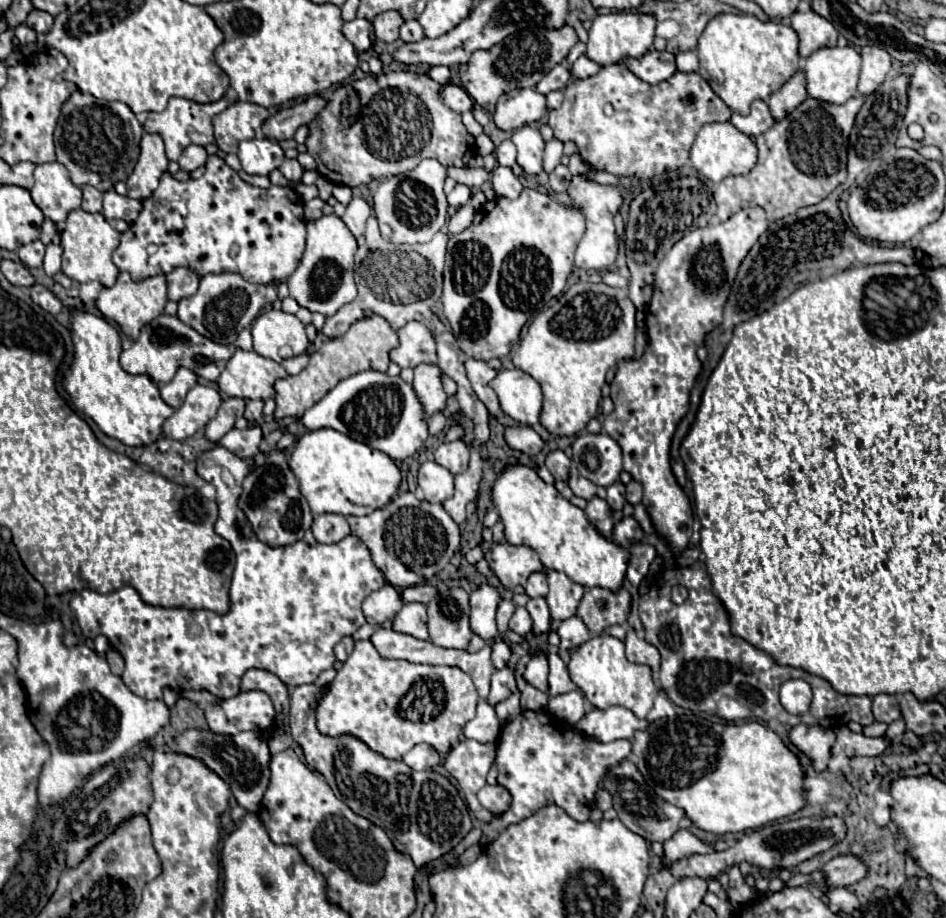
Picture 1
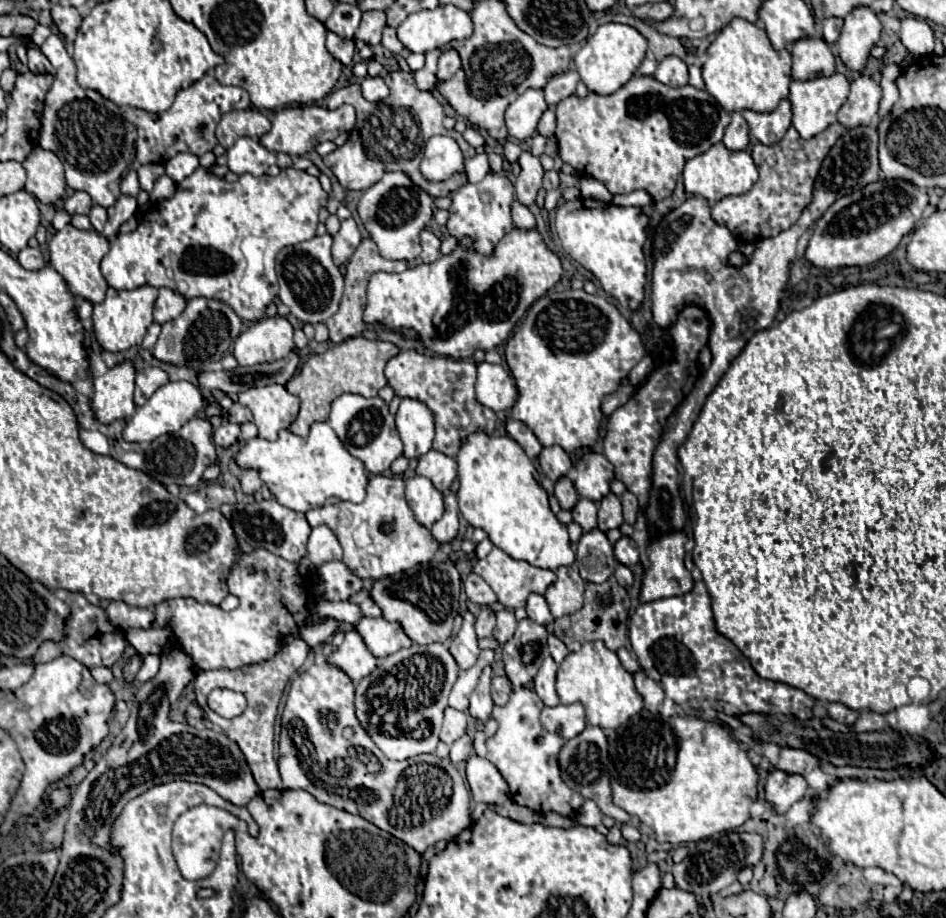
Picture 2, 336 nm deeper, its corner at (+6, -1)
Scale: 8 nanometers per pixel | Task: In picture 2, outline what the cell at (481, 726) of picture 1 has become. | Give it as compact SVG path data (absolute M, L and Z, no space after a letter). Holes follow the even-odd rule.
M463 735L461 739L457 739L451 745L451 761L453 761L453 765L457 765L461 761L467 761L471 755L473 755L473 741L467 735Z

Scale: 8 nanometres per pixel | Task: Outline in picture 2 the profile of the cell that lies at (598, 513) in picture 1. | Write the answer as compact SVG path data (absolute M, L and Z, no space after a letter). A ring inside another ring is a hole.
M593 529L581 535L577 541L577 565L581 577L591 583L603 583L613 575L617 559L613 557L613 547L603 531Z

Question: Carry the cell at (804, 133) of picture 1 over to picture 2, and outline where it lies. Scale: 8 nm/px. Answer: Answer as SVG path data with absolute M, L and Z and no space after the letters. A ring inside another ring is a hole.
M833 123L817 137L805 141L791 127L785 137L771 147L755 143L751 149L751 157L755 159L755 165L759 169L759 181L745 195L731 195L717 201L711 209L713 221L727 227L739 243L753 243L765 237L775 237L777 233L791 227L799 219L801 211L811 203L813 181L819 173L823 159L841 137L841 133L843 127L839 123Z

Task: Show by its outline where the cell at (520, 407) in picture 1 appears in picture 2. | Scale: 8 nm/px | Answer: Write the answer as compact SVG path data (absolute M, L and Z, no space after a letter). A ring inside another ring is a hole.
M487 361L477 365L475 393L477 401L493 411L507 411L517 399L515 381L509 370L503 365L493 365Z

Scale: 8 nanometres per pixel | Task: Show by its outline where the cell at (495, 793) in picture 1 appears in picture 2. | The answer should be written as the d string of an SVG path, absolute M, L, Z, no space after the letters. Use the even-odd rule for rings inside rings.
M471 755L467 761L467 781L471 787L473 799L479 803L497 803L501 805L509 797L509 787L501 777L499 769L485 757Z

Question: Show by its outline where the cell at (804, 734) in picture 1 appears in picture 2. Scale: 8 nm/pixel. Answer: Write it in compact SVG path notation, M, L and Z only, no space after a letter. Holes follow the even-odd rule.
M771 771L765 781L765 801L771 803L771 807L779 815L783 815L795 801L803 799L805 791L807 791L807 781L801 775Z

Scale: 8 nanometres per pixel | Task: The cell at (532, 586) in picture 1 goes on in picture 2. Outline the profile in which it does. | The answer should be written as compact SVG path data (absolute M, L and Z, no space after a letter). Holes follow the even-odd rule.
M531 593L529 599L527 599L527 615L531 621L535 623L543 623L543 625L549 625L553 623L553 615L547 607L547 601L543 595L537 595L537 593Z

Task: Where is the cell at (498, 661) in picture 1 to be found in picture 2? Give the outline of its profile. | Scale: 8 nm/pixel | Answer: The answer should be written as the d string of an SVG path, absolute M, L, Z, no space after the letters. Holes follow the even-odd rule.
M493 677L491 683L491 697L495 705L505 705L511 695L511 683L507 677Z

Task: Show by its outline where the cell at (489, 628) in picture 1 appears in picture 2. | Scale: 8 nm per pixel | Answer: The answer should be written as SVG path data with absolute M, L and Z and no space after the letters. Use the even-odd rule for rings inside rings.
M467 611L463 615L463 627L459 631L459 635L449 643L449 651L453 655L453 659L457 661L459 669L467 669L475 665L475 659L479 657L479 647L477 647L477 635L473 629L475 617Z

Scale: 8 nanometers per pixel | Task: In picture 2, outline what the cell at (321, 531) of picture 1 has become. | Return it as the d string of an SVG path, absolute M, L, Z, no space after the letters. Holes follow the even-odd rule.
M321 525L311 531L309 543L307 543L307 555L313 567L319 567L327 561L339 561L343 557L343 549L337 537L333 535L333 531L327 525Z

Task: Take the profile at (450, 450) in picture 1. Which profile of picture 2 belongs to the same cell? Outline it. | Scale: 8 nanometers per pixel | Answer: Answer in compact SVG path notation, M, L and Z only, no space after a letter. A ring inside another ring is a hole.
M431 449L429 453L419 457L415 473L421 477L427 477L435 485L435 489L445 493L445 491L449 491L449 487L453 485L453 481L457 477L457 463L453 457L447 457L443 453Z

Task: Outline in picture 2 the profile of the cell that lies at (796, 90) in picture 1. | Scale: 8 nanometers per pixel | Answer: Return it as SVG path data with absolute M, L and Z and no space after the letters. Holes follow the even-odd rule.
M783 99L771 113L743 111L741 115L749 125L751 137L763 145L775 145L791 127L791 103L787 99Z

